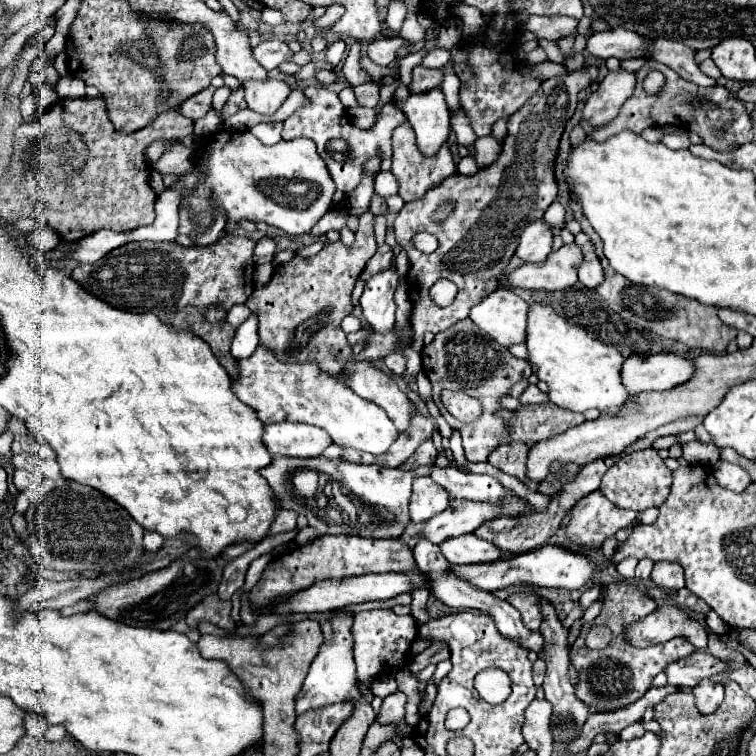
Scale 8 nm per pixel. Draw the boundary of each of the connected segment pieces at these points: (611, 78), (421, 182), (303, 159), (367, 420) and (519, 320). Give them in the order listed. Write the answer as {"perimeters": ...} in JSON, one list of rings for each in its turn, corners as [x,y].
{"perimeters":[[[[619,67],[617,71],[609,71],[607,77],[599,83],[599,89],[591,93],[585,103],[583,117],[593,123],[593,127],[601,127],[617,117],[619,107],[633,95],[637,85],[635,73]]],[[[403,123],[401,127],[397,127],[393,131],[393,165],[391,165],[391,173],[397,177],[399,181],[399,195],[403,197],[405,203],[409,201],[415,201],[415,199],[421,199],[431,187],[439,185],[443,179],[447,179],[449,175],[453,175],[457,169],[453,165],[453,157],[451,157],[451,151],[449,147],[445,145],[435,157],[423,157],[417,147],[415,147],[415,133],[411,129],[409,123]]],[[[219,131],[209,139],[209,153],[205,153],[201,163],[197,163],[193,171],[179,175],[169,189],[191,191],[189,195],[183,195],[179,207],[193,215],[209,213],[215,219],[215,211],[223,213],[227,217],[225,233],[237,231],[239,221],[247,219],[253,223],[263,221],[283,229],[287,235],[309,233],[331,209],[335,193],[327,165],[319,157],[313,141],[293,139],[267,147],[249,131]]],[[[263,343],[257,345],[255,353],[251,357],[239,359],[237,361],[237,369],[239,375],[237,379],[231,379],[233,383],[233,391],[237,393],[237,397],[241,401],[245,401],[249,407],[255,409],[257,417],[267,425],[267,423],[277,423],[277,421],[301,421],[301,423],[309,423],[315,427],[325,429],[331,439],[341,445],[341,447],[353,447],[359,451],[367,451],[373,455],[385,453],[391,443],[397,439],[399,431],[397,427],[391,423],[391,419],[385,415],[385,411],[381,411],[381,407],[377,407],[375,403],[369,403],[367,399],[361,399],[345,381],[341,381],[335,375],[325,375],[315,361],[303,361],[303,363],[281,363],[275,357],[275,351],[269,351],[269,347],[265,347]]],[[[501,287],[481,299],[471,307],[469,317],[481,331],[489,333],[503,347],[525,341],[527,301],[509,289]]]]}

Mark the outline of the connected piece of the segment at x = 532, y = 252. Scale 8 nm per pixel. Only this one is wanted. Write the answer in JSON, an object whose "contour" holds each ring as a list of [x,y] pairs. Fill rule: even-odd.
{"contour":[[[539,219],[539,221],[529,223],[525,227],[525,231],[521,233],[521,239],[519,239],[515,255],[519,259],[523,259],[523,261],[541,263],[551,253],[551,243],[553,243],[551,229],[543,219]]]}

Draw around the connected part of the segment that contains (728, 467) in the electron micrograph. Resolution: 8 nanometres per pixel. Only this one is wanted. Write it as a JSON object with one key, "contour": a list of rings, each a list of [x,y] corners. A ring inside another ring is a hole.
{"contour":[[[717,461],[713,465],[713,475],[717,477],[717,483],[735,493],[741,493],[751,483],[751,475],[747,473],[747,469],[727,461]]]}

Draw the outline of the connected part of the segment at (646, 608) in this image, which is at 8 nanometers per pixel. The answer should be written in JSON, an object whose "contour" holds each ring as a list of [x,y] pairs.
{"contour":[[[625,581],[603,585],[601,595],[601,613],[591,623],[583,625],[579,639],[569,649],[571,663],[579,673],[575,695],[589,707],[591,713],[615,711],[635,703],[645,695],[645,691],[653,683],[653,677],[659,671],[663,671],[669,663],[675,663],[677,659],[683,659],[695,651],[695,647],[685,637],[677,637],[667,643],[645,649],[633,647],[625,639],[627,627],[647,617],[657,607],[657,603],[643,595],[643,591],[639,591],[633,583]]]}

